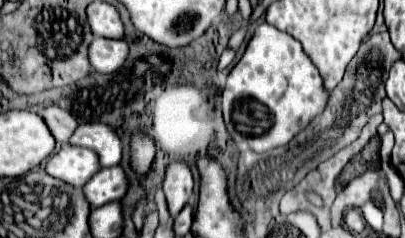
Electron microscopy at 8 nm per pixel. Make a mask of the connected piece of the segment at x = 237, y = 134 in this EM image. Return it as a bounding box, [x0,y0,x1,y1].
[223,22,329,152]

